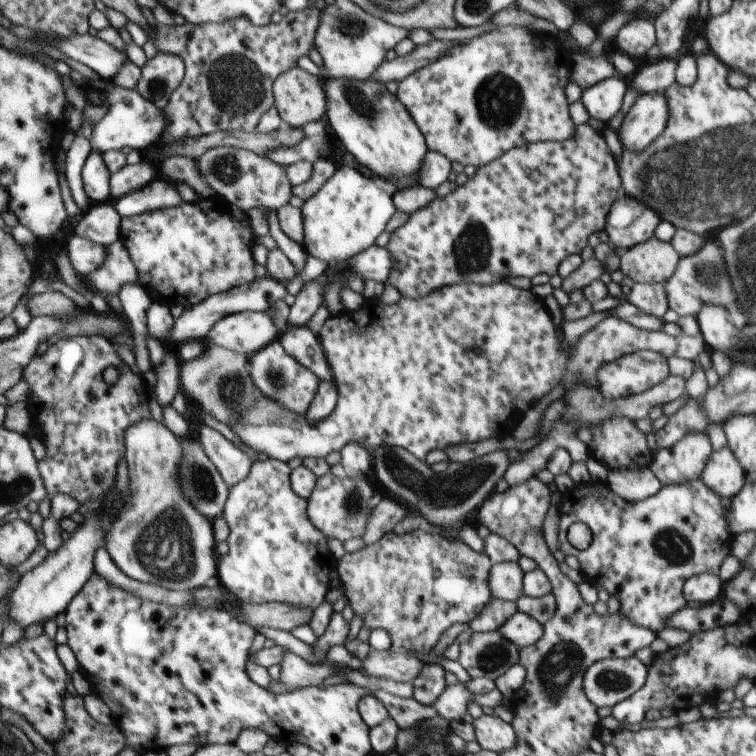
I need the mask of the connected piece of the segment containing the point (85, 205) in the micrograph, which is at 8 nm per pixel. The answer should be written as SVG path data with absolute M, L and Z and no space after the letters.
M78 129L65 159L65 177L67 178L74 202L76 202L82 214L88 212L93 205L89 194L84 190L81 175L82 167L92 151L91 149L91 142Z

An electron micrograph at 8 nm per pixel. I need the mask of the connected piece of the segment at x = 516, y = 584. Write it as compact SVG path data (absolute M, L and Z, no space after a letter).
M504 561L493 564L489 572L489 589L492 596L510 602L517 602L523 595L525 572L519 563Z

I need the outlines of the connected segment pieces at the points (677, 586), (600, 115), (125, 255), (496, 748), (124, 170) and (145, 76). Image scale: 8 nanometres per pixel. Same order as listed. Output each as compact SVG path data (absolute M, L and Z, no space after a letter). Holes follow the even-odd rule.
M694 479L679 485L663 485L660 492L657 492L654 496L641 501L632 502L624 500L614 491L610 490L606 482L580 483L576 485L572 490L572 493L562 495L559 511L558 548L560 548L565 555L573 554L578 558L581 566L580 572L584 580L593 584L597 589L604 588L608 594L618 598L620 602L620 615L626 617L626 620L629 620L631 623L658 634L665 629L665 625L667 624L666 621L673 614L676 614L676 612L687 606L687 600L683 597L683 586L686 580L694 575L699 575L700 573L712 573L718 575L720 572L720 565L724 562L724 558L731 554L731 546L734 536L729 531L725 519L725 512L728 511L727 504L728 501L725 501L721 496L718 496L714 491L711 491L700 479ZM574 522L584 522L584 524L591 529L592 545L586 548L586 550L579 550L572 547L566 538L567 530L574 524Z
M611 76L583 91L581 101L589 116L607 123L618 114L627 90L622 78Z
M120 239L104 248L102 264L83 278L88 290L118 294L126 283L140 283L133 259Z
M483 714L474 719L473 727L478 744L486 750L501 753L516 744L516 730L512 724L492 714Z
M140 161L134 165L127 165L122 167L120 171L111 173L110 175L110 197L117 200L126 196L128 193L134 192L148 182L152 182L156 178L156 170L154 170L153 163Z
M158 51L141 68L141 76L132 88L163 109L185 77L185 64L178 55Z

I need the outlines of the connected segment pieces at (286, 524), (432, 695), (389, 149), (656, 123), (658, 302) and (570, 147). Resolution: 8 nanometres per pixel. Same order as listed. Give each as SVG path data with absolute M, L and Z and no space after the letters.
M268 457L267 460L252 462L248 476L234 487L229 487L222 517L226 519L231 533L226 542L228 552L218 556L218 582L240 603L257 605L276 601L314 612L325 601L331 588L330 572L336 569L338 559L329 549L327 536L309 521L307 500L292 490L290 477L288 463Z
M437 663L425 664L413 680L413 697L426 706L432 706L447 687L445 670Z
M324 78L322 81L327 100L327 115L330 132L339 140L344 152L350 153L360 166L371 170L374 175L391 182L396 190L414 186L419 182L419 170L429 151L422 131L410 116L407 108L396 94L392 94L382 81L376 79L354 80L351 78Z
M664 91L642 93L618 130L624 150L643 151L663 130L669 119L669 104Z
M634 283L626 290L628 302L641 311L662 319L669 308L665 283Z
M589 123L575 125L575 135L563 141L538 141L525 144L523 147L511 148L503 156L492 159L486 166L478 167L476 173L471 176L462 186L455 189L445 197L437 197L429 202L424 208L419 208L409 215L409 219L390 235L386 248L392 257L392 268L386 282L390 283L402 297L419 299L428 296L433 290L460 284L460 282L472 282L481 285L490 285L506 280L508 276L524 276L532 278L536 274L545 272L548 276L557 274L559 264L570 255L580 255L588 244L588 238L594 232L605 230L605 222L610 207L621 195L621 176L617 167L615 157L604 141L601 132L597 132Z

